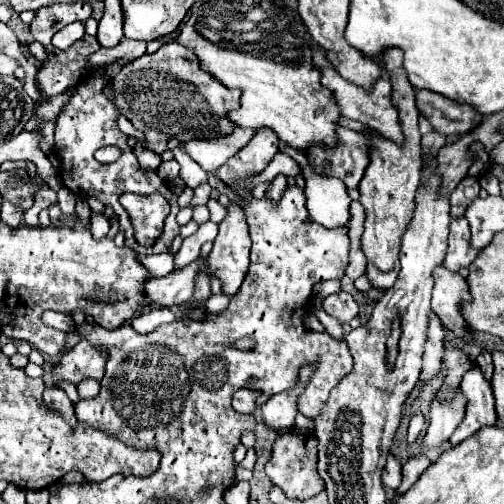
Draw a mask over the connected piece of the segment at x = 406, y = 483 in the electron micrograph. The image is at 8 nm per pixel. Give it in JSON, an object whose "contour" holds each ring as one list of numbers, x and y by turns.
{"contour":[[424,455,410,457,410,459,402,465,402,485,396,489,396,497,394,497,394,499,398,499,398,495,406,493,406,491,418,481,418,477,424,473,424,469,426,469,428,465,430,465,430,459,424,457]]}

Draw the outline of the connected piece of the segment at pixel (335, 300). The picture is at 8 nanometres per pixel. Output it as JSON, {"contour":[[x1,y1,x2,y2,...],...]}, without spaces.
{"contour":[[338,291,334,295,328,295,322,303,322,307,334,315,340,323,348,323,352,317,358,315,358,305,354,301,354,297,350,293,344,293,344,291]]}

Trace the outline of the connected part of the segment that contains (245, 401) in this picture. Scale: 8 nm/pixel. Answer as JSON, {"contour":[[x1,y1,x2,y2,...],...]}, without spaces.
{"contour":[[240,387,240,391,234,393,232,397,232,407,238,413,254,413,256,409,256,399,262,395,262,391,252,391,248,387]]}

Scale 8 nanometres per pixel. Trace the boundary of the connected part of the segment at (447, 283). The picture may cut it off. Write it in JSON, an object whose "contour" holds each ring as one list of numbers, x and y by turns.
{"contour":[[444,265,434,269,432,279,434,279,432,311,440,317,440,321,446,327,450,327,458,337,464,339,466,331,470,329,460,315,460,303,464,299,470,299,466,279,460,273,444,269]]}

